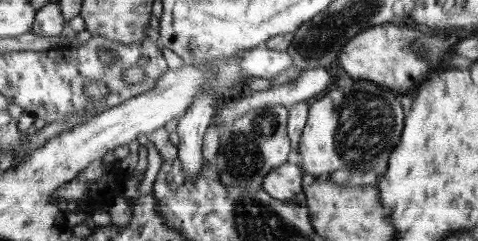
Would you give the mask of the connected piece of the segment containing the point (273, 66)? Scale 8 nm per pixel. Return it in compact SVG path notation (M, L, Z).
M266 43L254 51L242 53L242 75L256 79L274 79L280 71L294 65L290 53L270 49Z

